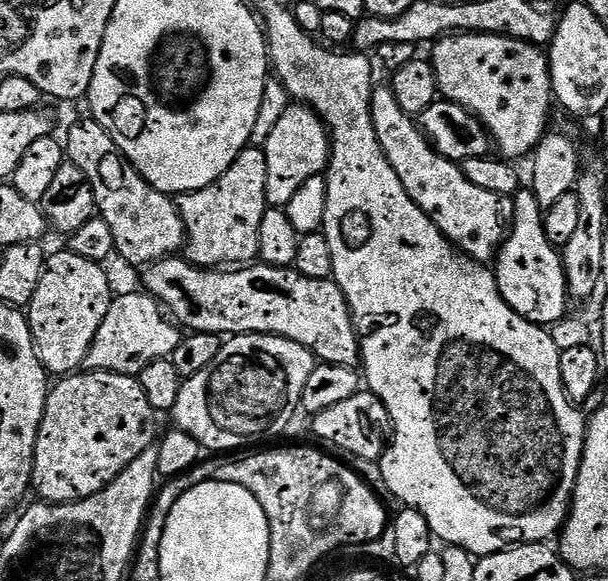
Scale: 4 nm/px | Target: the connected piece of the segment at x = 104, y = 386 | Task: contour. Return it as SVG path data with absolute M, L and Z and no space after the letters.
M88 370L56 382L47 395L31 480L42 501L58 504L85 500L104 490L137 456L156 445L161 429L138 377Z

